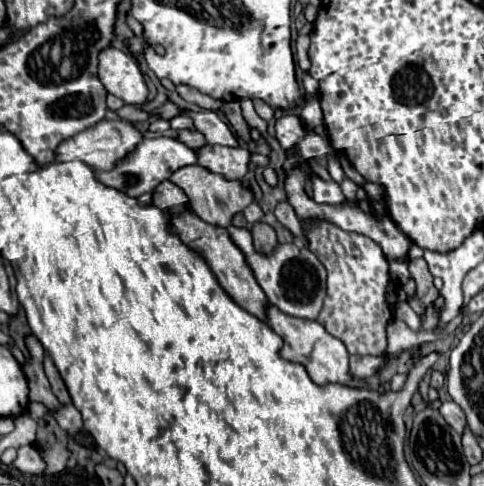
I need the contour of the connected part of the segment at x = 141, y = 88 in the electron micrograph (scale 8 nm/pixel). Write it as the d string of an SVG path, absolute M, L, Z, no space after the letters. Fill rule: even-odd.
M106 47L98 55L98 79L108 93L120 97L124 103L142 105L148 97L144 75L136 61L116 47Z

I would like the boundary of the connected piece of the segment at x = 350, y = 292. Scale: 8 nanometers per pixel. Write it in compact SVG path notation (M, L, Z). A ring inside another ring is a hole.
M304 221L304 233L310 241L310 251L328 271L328 295L318 323L322 323L330 335L338 337L350 355L382 355L386 351L386 325L392 319L392 305L386 301L386 291L394 289L386 255L382 255L382 249L372 239L342 231L328 221ZM336 243L344 247L344 257L334 253ZM354 247L360 251L358 257L352 253Z

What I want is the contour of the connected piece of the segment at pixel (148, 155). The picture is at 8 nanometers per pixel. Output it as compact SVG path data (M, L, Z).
M146 137L138 143L134 151L130 151L130 155L126 155L126 159L122 159L122 163L114 163L110 171L94 171L94 175L102 185L114 187L116 191L122 191L136 199L142 193L154 191L156 185L168 179L176 169L184 165L194 165L194 163L196 163L196 153L184 143L180 143L178 139L172 139L172 137L150 137L148 139Z

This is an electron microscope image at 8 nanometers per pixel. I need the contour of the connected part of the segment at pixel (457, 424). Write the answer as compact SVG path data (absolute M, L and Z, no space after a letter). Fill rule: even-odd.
M444 401L438 411L440 411L440 415L444 417L444 421L446 421L456 433L462 435L464 427L466 427L466 417L464 417L462 409L460 409L454 401Z

